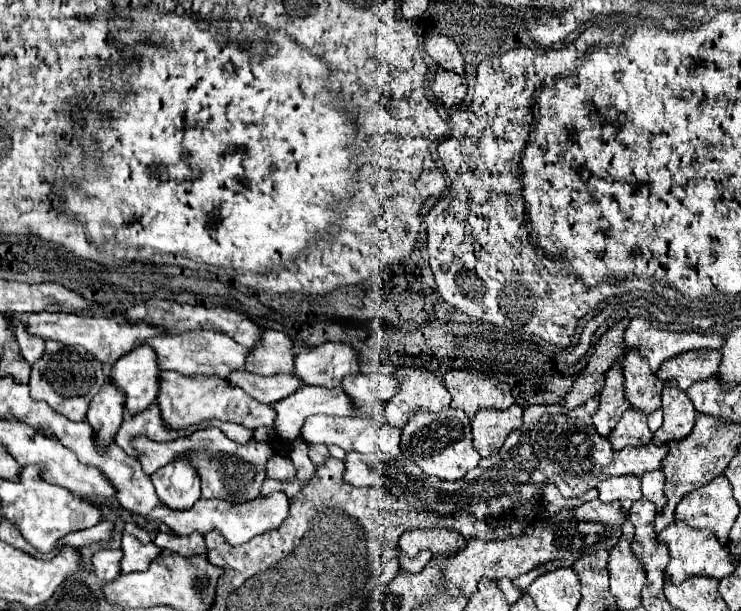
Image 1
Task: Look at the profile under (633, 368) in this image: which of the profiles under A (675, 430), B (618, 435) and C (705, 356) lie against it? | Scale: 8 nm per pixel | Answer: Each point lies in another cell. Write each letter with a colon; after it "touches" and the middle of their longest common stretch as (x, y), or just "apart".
A: touches (661, 394)
B: touches (639, 409)
C: touches (659, 377)

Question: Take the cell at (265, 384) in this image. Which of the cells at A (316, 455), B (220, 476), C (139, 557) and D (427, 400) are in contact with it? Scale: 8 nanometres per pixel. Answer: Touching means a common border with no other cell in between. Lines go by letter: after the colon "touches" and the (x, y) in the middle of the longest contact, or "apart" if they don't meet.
A: apart
B: apart
C: apart
D: apart

